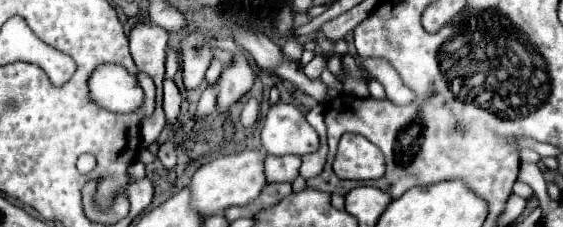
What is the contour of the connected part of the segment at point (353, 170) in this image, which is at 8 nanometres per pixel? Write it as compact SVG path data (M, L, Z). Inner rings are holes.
M343 134L333 170L339 178L347 180L381 178L385 174L383 152L359 134Z

